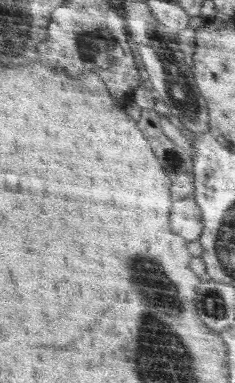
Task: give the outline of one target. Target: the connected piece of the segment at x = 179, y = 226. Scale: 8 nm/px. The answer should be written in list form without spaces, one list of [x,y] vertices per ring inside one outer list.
[[[188,197],[176,202],[172,226],[180,236],[188,240],[200,240],[206,225],[202,221],[202,207],[198,205],[196,198]]]

